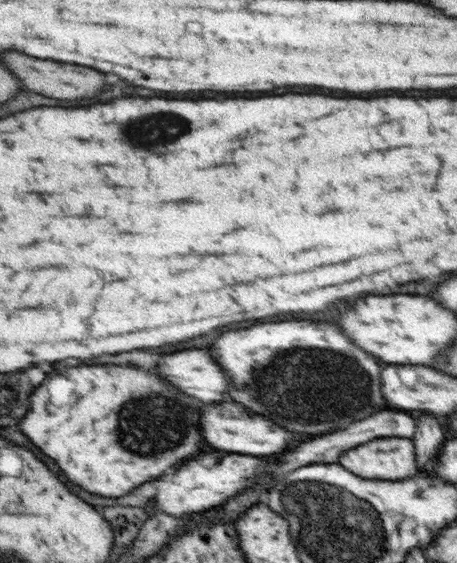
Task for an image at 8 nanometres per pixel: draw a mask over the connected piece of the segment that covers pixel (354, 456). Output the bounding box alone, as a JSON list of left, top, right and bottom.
[337,438,413,480]

